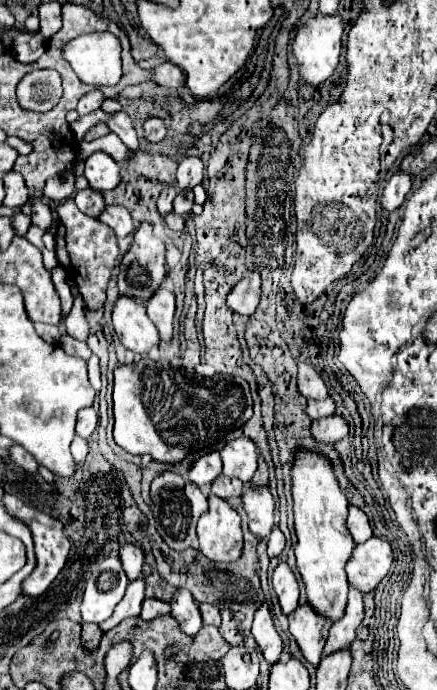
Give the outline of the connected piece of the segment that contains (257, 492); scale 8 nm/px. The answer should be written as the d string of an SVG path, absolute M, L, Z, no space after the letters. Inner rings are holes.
M250 488L242 496L244 510L250 520L250 532L266 540L274 526L274 500L270 488Z

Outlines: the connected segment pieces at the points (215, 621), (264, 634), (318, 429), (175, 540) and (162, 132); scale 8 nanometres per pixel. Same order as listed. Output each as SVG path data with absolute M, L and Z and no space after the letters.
M200 604L200 612L202 612L204 624L212 624L212 626L220 624L220 612L218 612L216 606L212 606L212 604Z
M264 602L256 614L254 614L254 622L252 622L252 636L256 638L258 648L262 650L264 658L268 664L274 664L280 658L282 652L282 640L274 628L268 604Z
M332 414L328 418L320 418L320 420L312 422L312 436L326 444L334 444L334 442L346 438L348 432L350 432L348 422L338 414Z
M166 470L152 480L150 500L152 500L150 506L152 506L154 518L156 518L156 530L164 538L164 542L174 550L190 548L196 540L196 522L200 514L208 510L208 498L198 488L198 484L192 484L184 480L180 474Z
M150 118L144 122L144 138L146 142L162 142L166 136L166 128L164 128L164 122L160 118Z

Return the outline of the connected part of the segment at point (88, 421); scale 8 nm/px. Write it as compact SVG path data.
M84 408L78 412L78 424L76 424L76 434L82 438L90 438L92 432L98 426L98 414L94 408Z

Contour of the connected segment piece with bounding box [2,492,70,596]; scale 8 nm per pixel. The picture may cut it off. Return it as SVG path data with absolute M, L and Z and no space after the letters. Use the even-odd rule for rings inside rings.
M10 492L4 494L2 502L4 502L4 506L8 508L8 512L10 512L12 516L24 520L24 522L28 524L28 528L32 530L38 564L36 564L34 572L28 576L28 580L24 580L24 594L26 594L26 596L40 596L40 594L44 594L44 592L48 590L48 586L50 586L50 584L54 582L54 578L60 574L60 570L62 570L64 564L66 564L68 552L70 552L70 542L68 542L68 538L64 536L62 522L56 520L56 518L52 518L52 516L48 516L48 514L44 514L44 512L40 512L40 510L36 510L36 508L32 508L32 506L28 506L28 504L24 504L18 496L14 496L14 494L10 494Z

